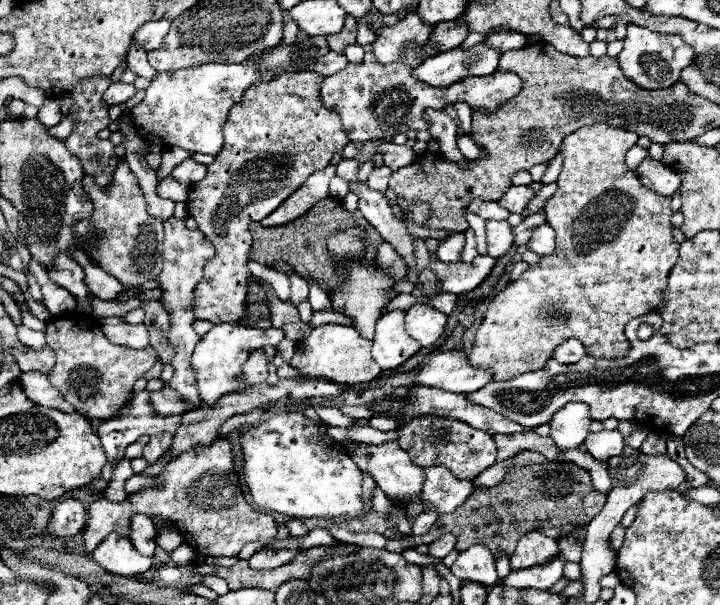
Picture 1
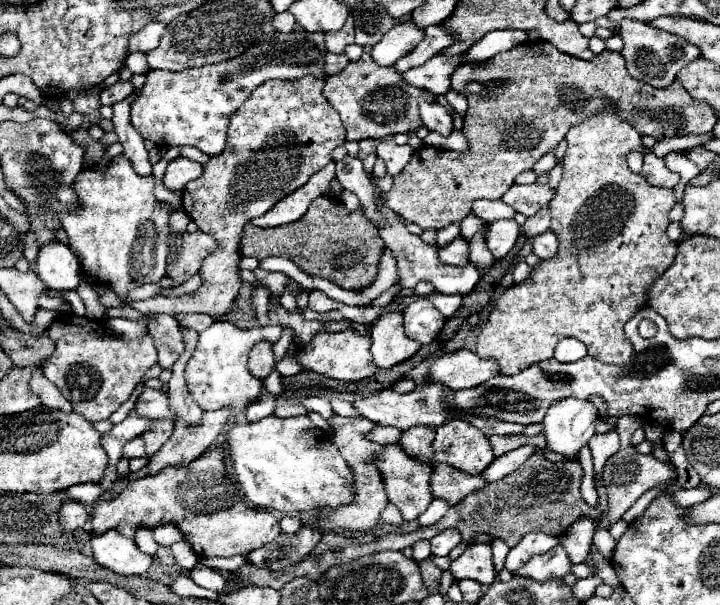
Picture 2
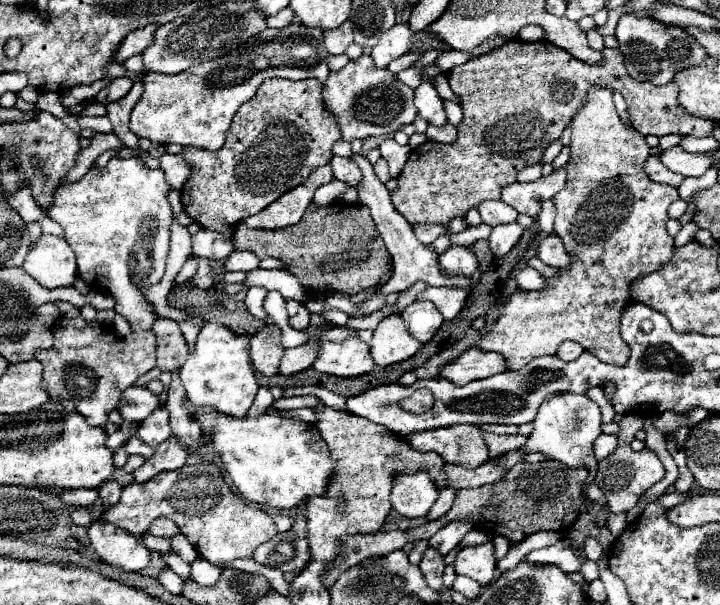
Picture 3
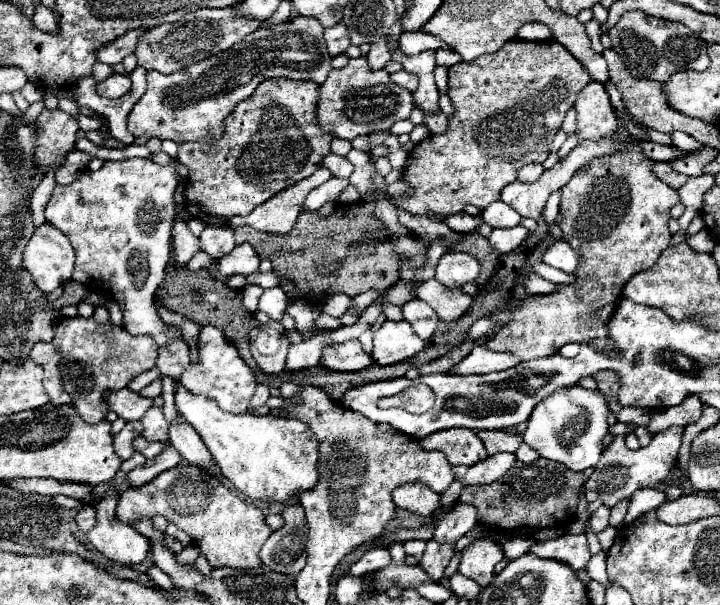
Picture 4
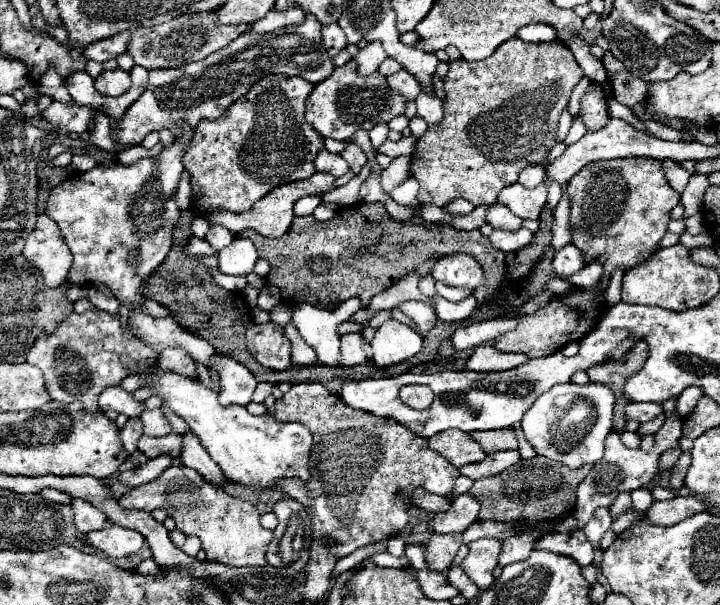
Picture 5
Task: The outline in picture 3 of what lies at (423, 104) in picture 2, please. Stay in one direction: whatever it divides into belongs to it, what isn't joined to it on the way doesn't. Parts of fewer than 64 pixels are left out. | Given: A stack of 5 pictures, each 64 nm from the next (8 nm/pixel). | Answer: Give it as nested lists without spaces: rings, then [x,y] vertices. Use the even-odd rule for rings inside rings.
[[[426,80],[416,88],[416,100],[414,100],[416,108],[418,108],[418,116],[424,118],[428,124],[434,126],[446,126],[448,118],[442,106],[442,98],[438,96],[436,88],[432,84],[428,84]]]

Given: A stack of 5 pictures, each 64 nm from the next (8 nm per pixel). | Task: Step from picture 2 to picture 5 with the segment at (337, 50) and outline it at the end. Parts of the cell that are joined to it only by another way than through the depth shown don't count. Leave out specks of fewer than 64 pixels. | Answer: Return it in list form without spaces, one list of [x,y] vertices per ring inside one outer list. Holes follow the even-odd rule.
[[[328,24],[322,28],[322,38],[324,38],[324,46],[328,50],[328,54],[334,58],[340,50],[344,50],[348,46],[348,40],[342,32],[342,28],[338,24]]]

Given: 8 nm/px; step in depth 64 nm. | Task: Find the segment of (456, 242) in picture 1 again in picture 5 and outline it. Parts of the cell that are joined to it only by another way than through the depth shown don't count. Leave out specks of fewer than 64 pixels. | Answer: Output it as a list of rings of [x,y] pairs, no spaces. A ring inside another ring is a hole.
[[[462,252],[442,256],[436,262],[432,276],[438,282],[446,286],[454,286],[454,288],[476,290],[476,286],[484,284],[484,272],[480,264],[470,254],[462,254]]]

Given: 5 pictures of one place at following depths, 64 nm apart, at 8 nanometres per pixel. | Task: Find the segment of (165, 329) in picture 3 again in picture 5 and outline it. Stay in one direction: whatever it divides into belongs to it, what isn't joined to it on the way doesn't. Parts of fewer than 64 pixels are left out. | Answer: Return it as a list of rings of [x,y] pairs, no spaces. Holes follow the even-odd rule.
[[[166,348],[164,352],[158,354],[158,366],[182,376],[198,376],[196,372],[196,364],[190,358],[188,352],[184,352],[184,348]]]

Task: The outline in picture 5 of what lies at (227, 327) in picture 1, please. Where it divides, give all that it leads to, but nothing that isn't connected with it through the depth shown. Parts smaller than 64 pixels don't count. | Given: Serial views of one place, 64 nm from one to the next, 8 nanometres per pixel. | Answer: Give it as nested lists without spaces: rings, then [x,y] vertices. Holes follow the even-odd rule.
[[[218,350],[210,358],[212,370],[218,372],[220,384],[218,384],[218,398],[222,406],[246,406],[252,400],[252,392],[258,384],[254,374],[240,362],[236,362],[232,356],[226,356]]]

